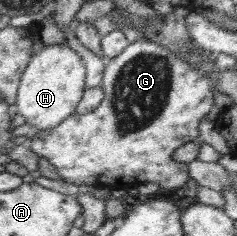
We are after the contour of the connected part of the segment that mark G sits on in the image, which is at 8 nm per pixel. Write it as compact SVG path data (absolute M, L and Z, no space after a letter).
M139 37L117 57L106 61L100 87L104 98L94 111L75 113L51 131L33 132L31 151L47 159L61 180L77 186L109 186L121 190L154 183L160 186L162 192L185 187L192 179L188 165L174 161L173 153L183 145L200 139L199 124L216 101L211 92L209 73L176 58L167 48Z

